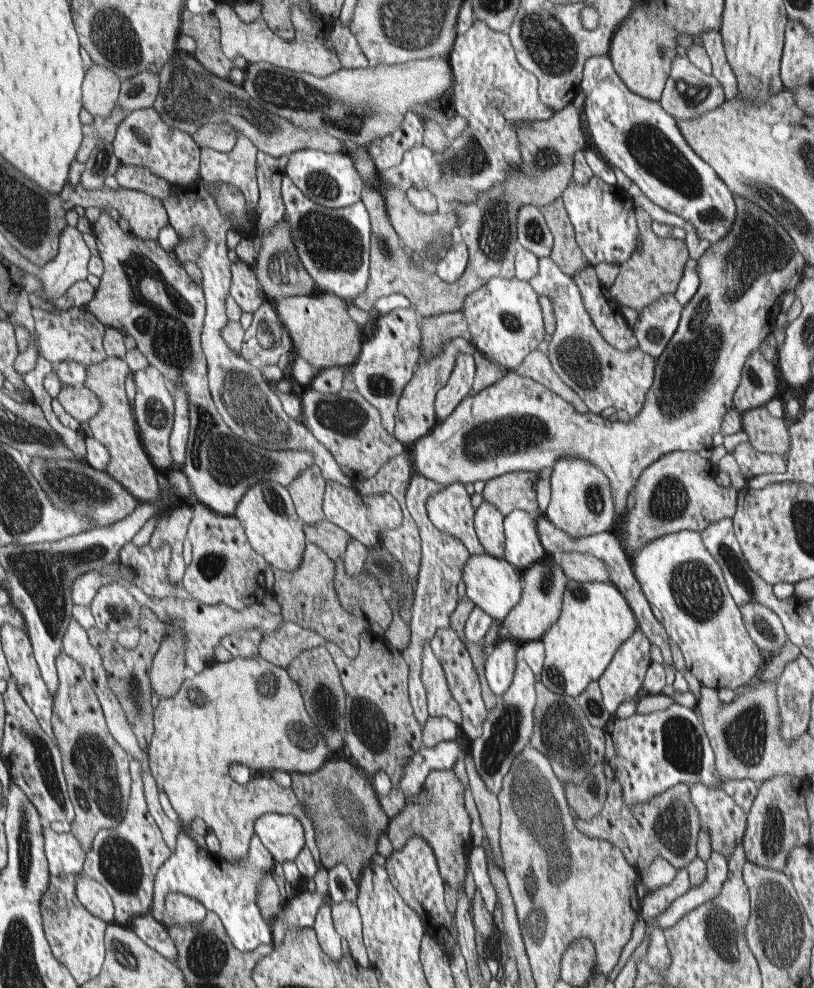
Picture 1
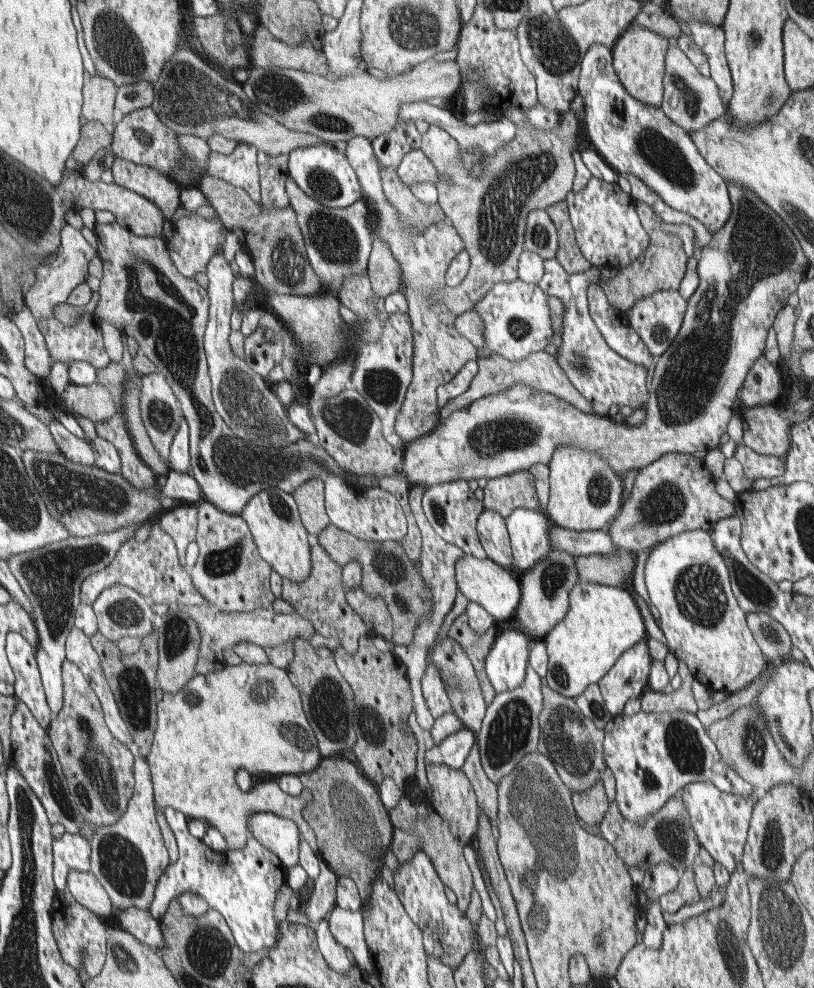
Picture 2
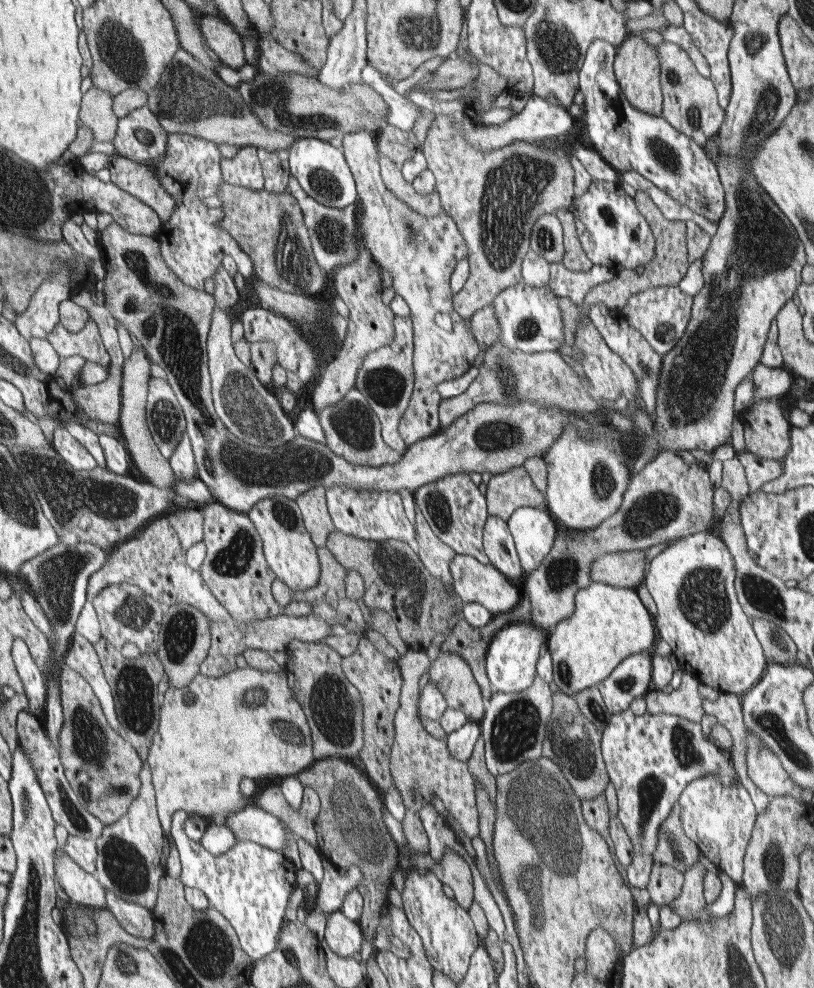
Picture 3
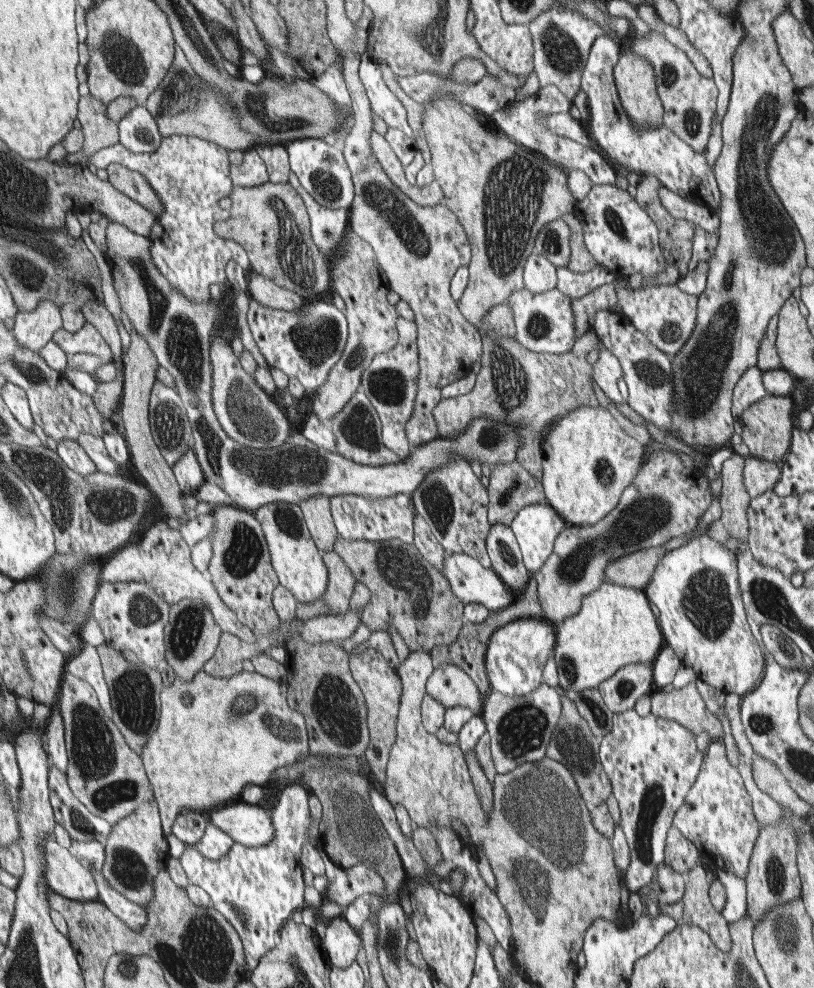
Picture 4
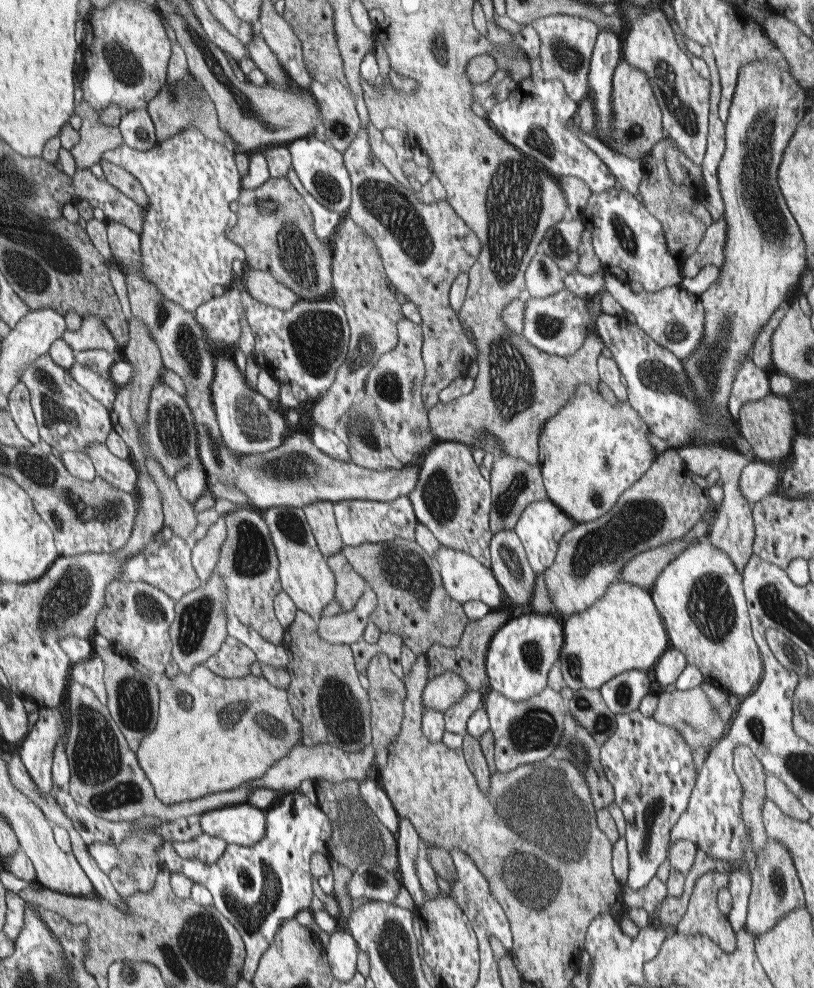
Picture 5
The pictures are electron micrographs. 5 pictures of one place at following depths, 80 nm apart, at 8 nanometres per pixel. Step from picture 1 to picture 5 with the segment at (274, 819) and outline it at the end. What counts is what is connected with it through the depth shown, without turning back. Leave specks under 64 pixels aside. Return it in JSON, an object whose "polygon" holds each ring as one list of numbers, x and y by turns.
{"polygon":[[246,802,202,813,200,815,200,826,204,833,217,836,230,846,254,846,260,840,264,840,266,817,264,810]]}

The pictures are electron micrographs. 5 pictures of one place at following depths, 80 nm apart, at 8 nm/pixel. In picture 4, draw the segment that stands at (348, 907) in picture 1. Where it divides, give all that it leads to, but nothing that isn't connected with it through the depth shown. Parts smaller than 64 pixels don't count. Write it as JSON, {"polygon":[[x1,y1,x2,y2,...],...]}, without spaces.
{"polygon":[[339,915,328,920,323,941,324,954,330,964,338,968,348,968,356,961,356,954,360,950,360,933,356,932,348,921]]}

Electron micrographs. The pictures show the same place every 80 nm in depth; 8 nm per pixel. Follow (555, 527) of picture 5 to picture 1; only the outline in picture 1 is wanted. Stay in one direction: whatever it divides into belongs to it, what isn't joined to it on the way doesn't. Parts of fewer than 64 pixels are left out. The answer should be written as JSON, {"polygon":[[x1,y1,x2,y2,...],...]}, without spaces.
{"polygon":[[513,510,505,516,504,560,514,567,530,568,534,563,544,561,548,552,537,533,536,515,525,510]]}

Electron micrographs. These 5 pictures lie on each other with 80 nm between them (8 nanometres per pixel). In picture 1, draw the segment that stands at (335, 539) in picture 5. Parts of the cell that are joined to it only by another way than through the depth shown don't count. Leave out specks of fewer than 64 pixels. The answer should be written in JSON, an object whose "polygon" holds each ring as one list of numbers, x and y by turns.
{"polygon":[[313,464,287,486,296,512,305,524,318,524,325,519,323,511,325,481,320,467]]}

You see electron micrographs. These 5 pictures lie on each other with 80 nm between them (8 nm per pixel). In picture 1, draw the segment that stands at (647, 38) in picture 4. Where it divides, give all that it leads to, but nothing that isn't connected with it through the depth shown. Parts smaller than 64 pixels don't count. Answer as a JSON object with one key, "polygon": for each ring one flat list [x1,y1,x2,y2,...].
{"polygon":[[677,54,672,61,669,78,666,80,664,91,659,104,666,113,678,121,690,121,704,113,718,109,724,103,724,88,711,74,696,68,688,57]]}

